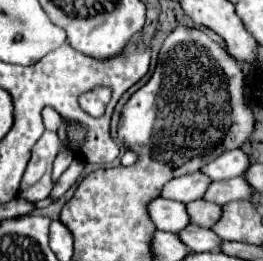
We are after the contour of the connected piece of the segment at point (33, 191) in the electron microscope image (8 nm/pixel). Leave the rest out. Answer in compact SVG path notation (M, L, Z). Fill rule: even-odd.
M46 130L42 138L36 142L36 146L32 148L32 158L20 182L20 192L18 192L20 198L28 202L38 202L38 200L48 198L52 190L50 172L52 172L53 162L60 148L62 144L56 132Z

